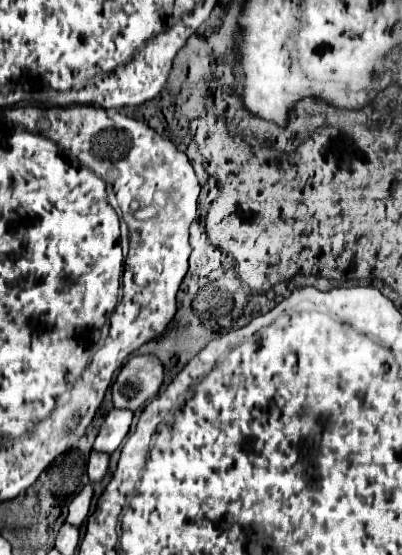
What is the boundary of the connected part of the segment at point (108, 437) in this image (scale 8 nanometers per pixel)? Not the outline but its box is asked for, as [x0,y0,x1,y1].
[93,408,133,454]

